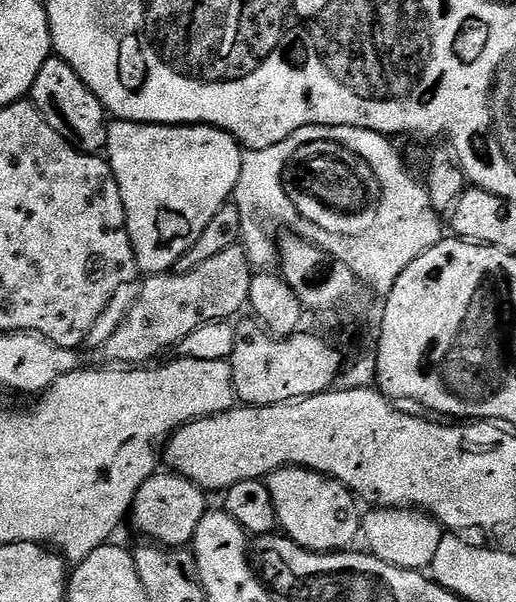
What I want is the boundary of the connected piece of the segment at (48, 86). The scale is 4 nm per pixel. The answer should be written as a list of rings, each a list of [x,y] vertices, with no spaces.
[[[51,55],[45,66],[41,66],[41,74],[37,74],[33,82],[29,99],[37,106],[37,110],[41,110],[45,122],[49,122],[49,126],[53,126],[53,130],[57,130],[57,134],[64,136],[74,148],[92,154],[104,151],[109,113],[93,94],[93,90],[89,90],[89,86],[85,86],[85,82],[77,78],[73,66],[69,66],[58,56]]]

